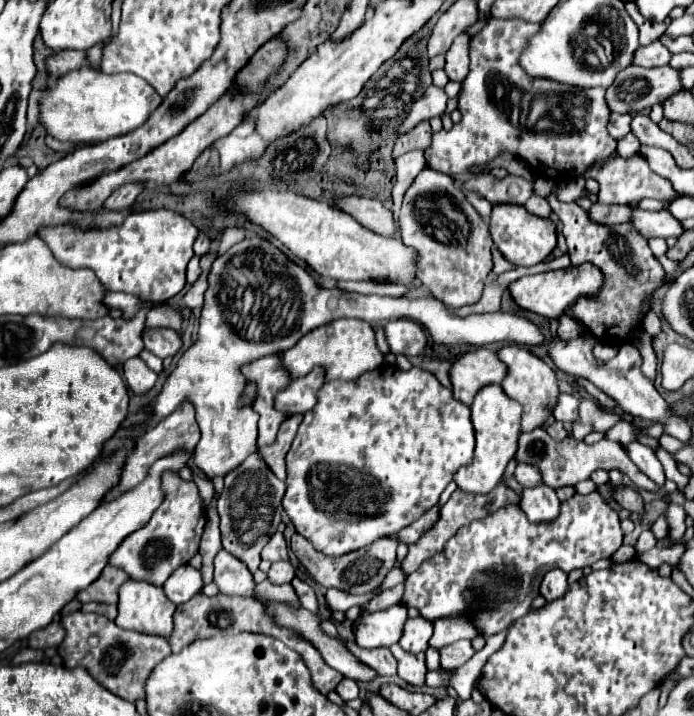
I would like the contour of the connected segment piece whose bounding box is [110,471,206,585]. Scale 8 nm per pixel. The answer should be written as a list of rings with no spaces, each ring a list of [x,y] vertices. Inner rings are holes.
[[[166,471],[162,487],[166,493],[164,503],[154,511],[152,519],[134,535],[126,537],[110,557],[110,565],[124,569],[132,579],[150,581],[154,585],[164,585],[174,569],[186,565],[198,553],[200,537],[206,525],[202,501],[194,481],[184,481],[178,473]]]

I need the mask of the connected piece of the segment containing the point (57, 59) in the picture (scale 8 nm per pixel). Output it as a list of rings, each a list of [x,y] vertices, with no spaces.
[[[60,51],[60,53],[54,53],[48,59],[48,73],[50,73],[50,79],[56,79],[64,71],[72,71],[72,69],[82,67],[82,65],[100,69],[98,65],[90,65],[88,63],[88,57],[86,57],[84,51]]]

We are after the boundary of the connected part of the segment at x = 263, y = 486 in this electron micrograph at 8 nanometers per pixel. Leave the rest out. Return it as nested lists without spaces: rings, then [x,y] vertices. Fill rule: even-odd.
[[[250,455],[240,467],[230,471],[230,475],[224,477],[224,491],[218,497],[218,515],[220,515],[220,533],[222,533],[222,547],[240,559],[248,571],[256,571],[260,563],[260,551],[268,543],[268,535],[274,533],[280,525],[282,517],[282,495],[286,491],[286,483],[270,475],[262,463],[258,463],[258,455]],[[260,501],[260,507],[256,503]],[[264,501],[268,501],[268,509],[264,507]]]

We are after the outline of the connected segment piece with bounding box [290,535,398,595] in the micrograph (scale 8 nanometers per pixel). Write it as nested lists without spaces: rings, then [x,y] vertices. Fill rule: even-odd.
[[[292,535],[292,539],[290,539],[290,549],[294,551],[294,555],[300,559],[300,563],[308,569],[308,573],[320,585],[324,585],[326,589],[336,587],[336,589],[342,589],[342,591],[354,593],[354,595],[370,593],[370,591],[378,589],[378,585],[384,581],[386,573],[396,563],[396,547],[398,547],[396,539],[384,537],[384,539],[374,541],[368,547],[362,547],[362,549],[352,551],[352,553],[346,553],[342,557],[328,557],[328,555],[322,555],[318,551],[314,551],[314,547],[310,547],[310,543],[306,539],[302,539],[300,535]]]

